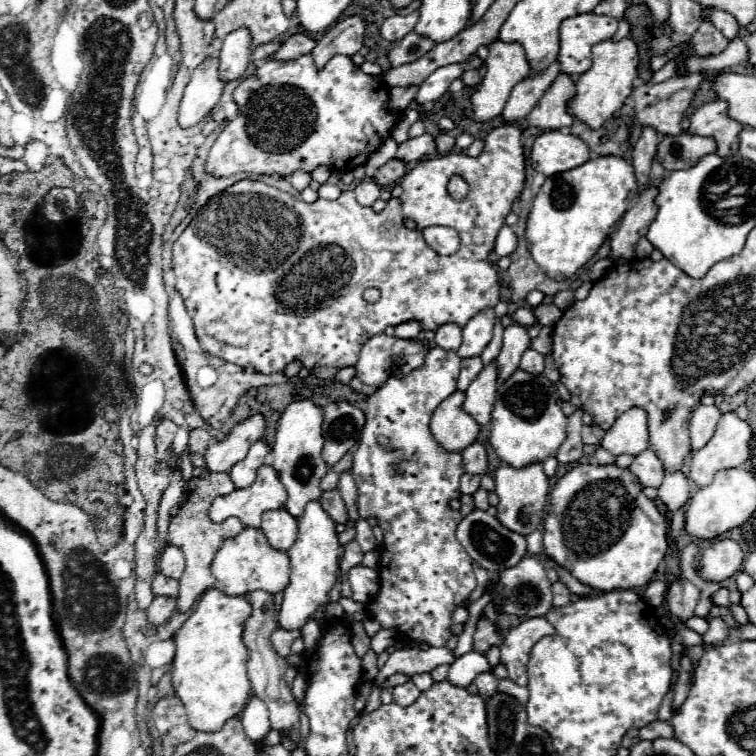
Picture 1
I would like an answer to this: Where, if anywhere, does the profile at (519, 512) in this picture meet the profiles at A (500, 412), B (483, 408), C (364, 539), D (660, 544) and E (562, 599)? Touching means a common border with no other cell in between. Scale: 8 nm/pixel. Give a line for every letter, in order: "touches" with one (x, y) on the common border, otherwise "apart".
A: touches (519, 466)
B: apart
C: apart
D: touches (546, 506)
E: apart

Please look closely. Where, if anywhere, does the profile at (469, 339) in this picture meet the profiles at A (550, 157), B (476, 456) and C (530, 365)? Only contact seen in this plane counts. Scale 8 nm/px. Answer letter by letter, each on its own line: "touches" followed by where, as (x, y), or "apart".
A: apart
B: apart
C: apart

